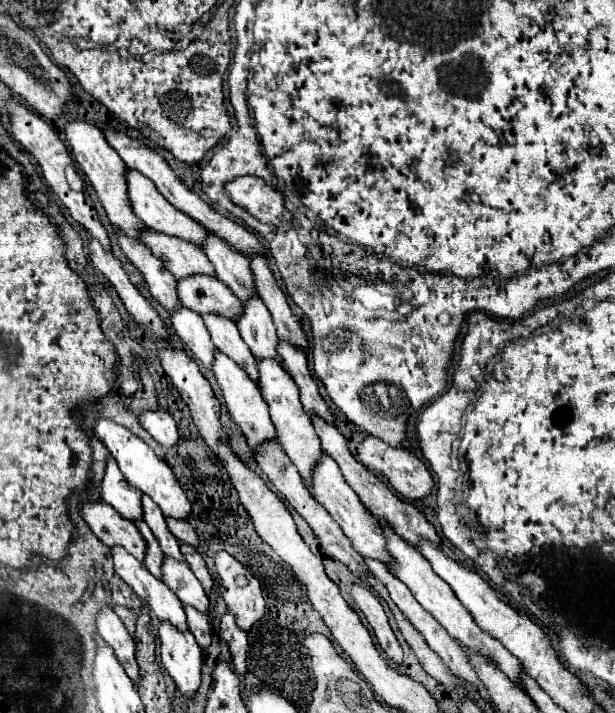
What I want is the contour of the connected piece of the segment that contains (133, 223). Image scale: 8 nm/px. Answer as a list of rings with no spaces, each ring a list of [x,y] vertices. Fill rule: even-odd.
[[[72,118],[66,128],[64,128],[64,134],[66,134],[66,140],[68,140],[68,146],[72,148],[72,154],[76,158],[76,162],[80,164],[82,172],[88,176],[88,180],[92,182],[106,214],[108,214],[108,220],[118,228],[122,230],[126,236],[130,236],[132,240],[138,240],[140,242],[140,234],[146,230],[146,224],[142,224],[142,220],[138,220],[130,208],[130,198],[128,198],[128,182],[126,182],[126,172],[128,172],[128,166],[124,164],[124,160],[118,156],[118,152],[106,142],[104,134],[80,120],[80,118]]]

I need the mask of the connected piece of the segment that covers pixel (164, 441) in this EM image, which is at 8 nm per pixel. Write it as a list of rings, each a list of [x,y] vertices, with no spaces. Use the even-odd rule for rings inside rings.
[[[164,410],[142,412],[140,414],[140,424],[164,448],[172,448],[172,446],[176,446],[180,442],[178,426],[176,426],[170,412],[164,412]]]

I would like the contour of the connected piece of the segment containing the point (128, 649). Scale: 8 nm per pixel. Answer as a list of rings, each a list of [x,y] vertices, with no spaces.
[[[102,610],[96,618],[98,624],[98,634],[102,636],[102,640],[114,650],[118,662],[122,664],[122,668],[126,670],[126,674],[134,680],[140,682],[140,668],[136,662],[136,642],[130,636],[130,632],[126,630],[126,626],[122,624],[122,620],[114,614],[114,610]]]

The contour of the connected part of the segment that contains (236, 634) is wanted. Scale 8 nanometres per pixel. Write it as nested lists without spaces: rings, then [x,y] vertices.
[[[226,612],[222,616],[222,638],[226,640],[230,654],[232,654],[232,662],[234,662],[234,670],[238,674],[246,674],[246,652],[248,652],[248,636],[246,632],[242,632],[236,622],[234,622],[234,614]]]

